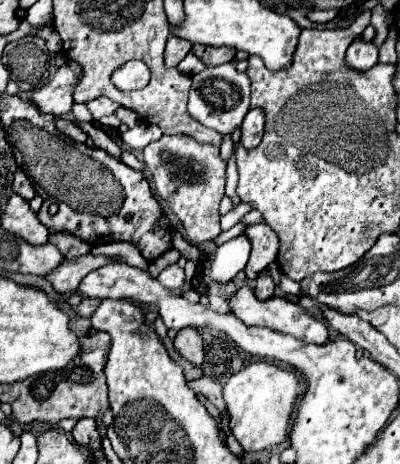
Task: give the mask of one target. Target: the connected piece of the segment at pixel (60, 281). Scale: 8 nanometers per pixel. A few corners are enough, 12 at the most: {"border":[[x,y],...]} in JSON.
{"border":[[85,254],[63,260],[45,280],[59,292],[75,292],[89,272],[115,260]]}

